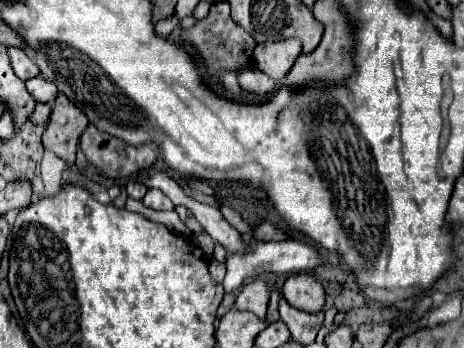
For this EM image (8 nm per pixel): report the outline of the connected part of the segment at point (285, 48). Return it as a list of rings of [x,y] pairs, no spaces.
[[[296,39],[268,41],[254,49],[254,61],[262,73],[266,73],[276,81],[282,81],[300,53],[302,45]]]

